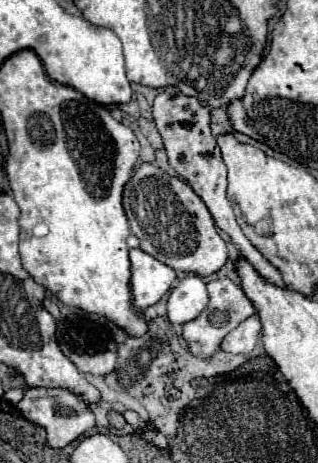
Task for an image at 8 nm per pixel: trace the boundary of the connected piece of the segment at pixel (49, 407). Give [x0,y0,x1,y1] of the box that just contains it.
[16,387,96,447]

